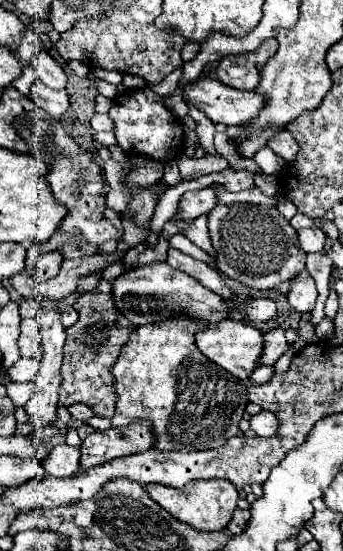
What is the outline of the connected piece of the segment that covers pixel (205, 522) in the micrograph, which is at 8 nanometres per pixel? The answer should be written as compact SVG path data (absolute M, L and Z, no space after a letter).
M206 479L206 481L192 481L180 489L150 483L146 485L148 495L160 503L172 517L176 517L182 523L188 523L190 527L198 531L220 531L226 529L226 525L232 519L232 513L238 503L238 491L228 479Z

